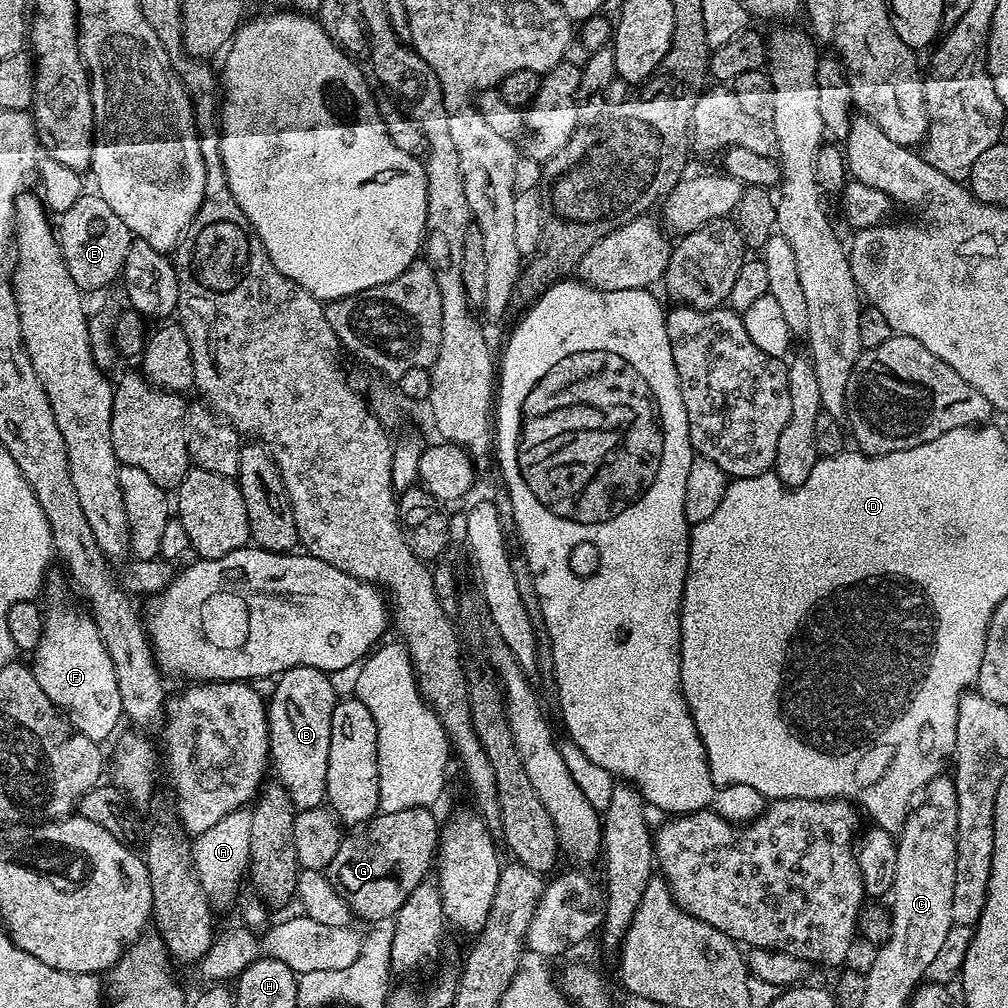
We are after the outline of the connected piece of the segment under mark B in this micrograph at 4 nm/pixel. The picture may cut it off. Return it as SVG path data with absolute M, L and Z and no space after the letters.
M310 666L291 668L290 670L280 673L278 679L275 681L275 684L277 684L276 689L272 692L272 700L270 696L270 699L266 704L268 710L268 755L271 763L274 765L274 772L276 768L275 779L283 784L284 789L290 794L290 798L298 810L321 807L321 805L325 803L328 794L328 791L326 790L326 762L328 761L328 755L330 754L330 722L332 721L334 706L338 699L338 693L336 693L335 686L332 685L332 680L333 677L329 675L329 673L318 670L317 668L311 668Z

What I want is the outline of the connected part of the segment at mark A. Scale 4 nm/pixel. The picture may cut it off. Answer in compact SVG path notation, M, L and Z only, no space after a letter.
M241 810L226 814L222 822L214 822L210 830L199 833L192 844L192 863L196 865L196 875L213 905L228 904L237 899L240 879L245 879L250 868L250 826L251 811Z

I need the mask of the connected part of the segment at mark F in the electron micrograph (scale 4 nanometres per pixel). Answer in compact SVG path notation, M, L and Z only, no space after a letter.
M52 570L46 577L46 596L48 592L52 601L48 608L46 604L42 638L34 653L36 664L31 665L31 670L46 698L50 698L77 732L86 734L91 740L104 742L124 716L118 678L114 678L114 662L110 662L110 654L91 615L83 607L75 608L63 600L69 585L61 576Z

